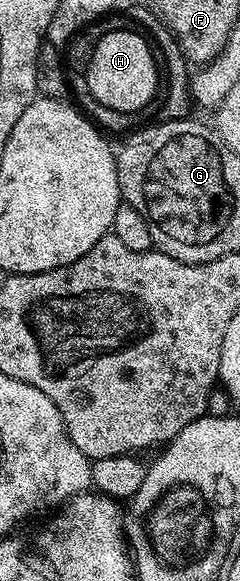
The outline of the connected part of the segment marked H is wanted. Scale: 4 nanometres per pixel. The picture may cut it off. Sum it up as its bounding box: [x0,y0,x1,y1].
[86,29,161,113]

